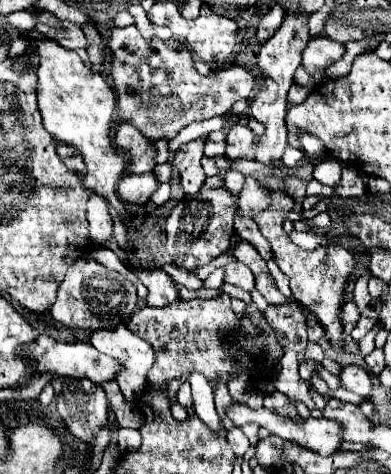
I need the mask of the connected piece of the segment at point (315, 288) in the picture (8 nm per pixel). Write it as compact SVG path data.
M275 193L271 197L269 207L263 213L255 215L255 223L259 225L259 231L263 233L263 237L271 243L279 269L289 277L293 297L303 307L307 307L307 311L311 311L317 317L319 325L325 329L325 335L327 335L327 341L331 343L331 347L339 355L343 355L345 343L343 343L343 327L341 327L339 309L343 303L343 291L345 291L347 277L355 271L355 257L351 251L347 251L341 245L325 245L319 251L303 251L297 245L293 245L289 241L287 233L283 231L283 221L287 219L287 213L291 209L293 209L293 199L287 193Z

